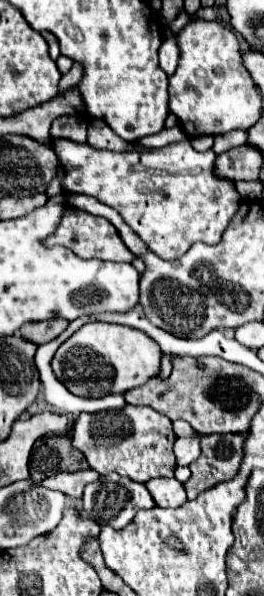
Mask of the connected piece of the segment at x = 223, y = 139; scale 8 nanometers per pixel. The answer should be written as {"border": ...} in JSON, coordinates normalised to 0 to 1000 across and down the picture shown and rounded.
{"border":[[[886,218],[845,227],[822,227],[811,230],[807,253],[830,260],[830,257],[852,257],[860,250],[928,242],[932,237],[936,220],[920,218]]]}

